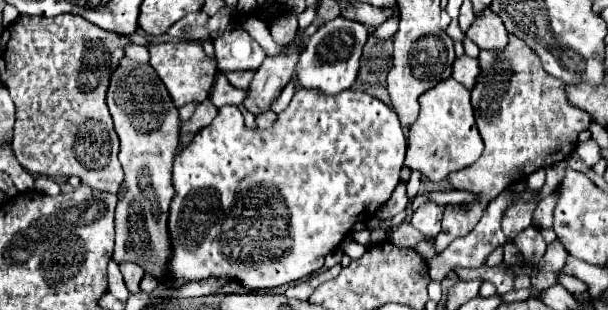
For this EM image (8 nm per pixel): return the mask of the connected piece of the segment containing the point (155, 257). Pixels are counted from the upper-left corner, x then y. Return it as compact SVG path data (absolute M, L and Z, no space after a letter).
M123 57L117 71L113 71L109 89L107 89L107 107L109 113L115 121L115 131L121 139L121 151L119 151L119 161L125 171L125 185L123 191L119 193L119 205L115 211L115 221L117 221L117 239L115 239L115 253L113 259L115 263L123 261L133 261L139 263L145 273L151 273L157 277L159 285L165 285L169 279L165 275L167 269L167 259L171 255L171 241L167 233L167 217L169 217L169 203L175 195L173 183L171 183L171 165L179 147L179 113L173 101L169 99L169 91L159 79L159 75L153 71L149 63L137 65L135 61Z

